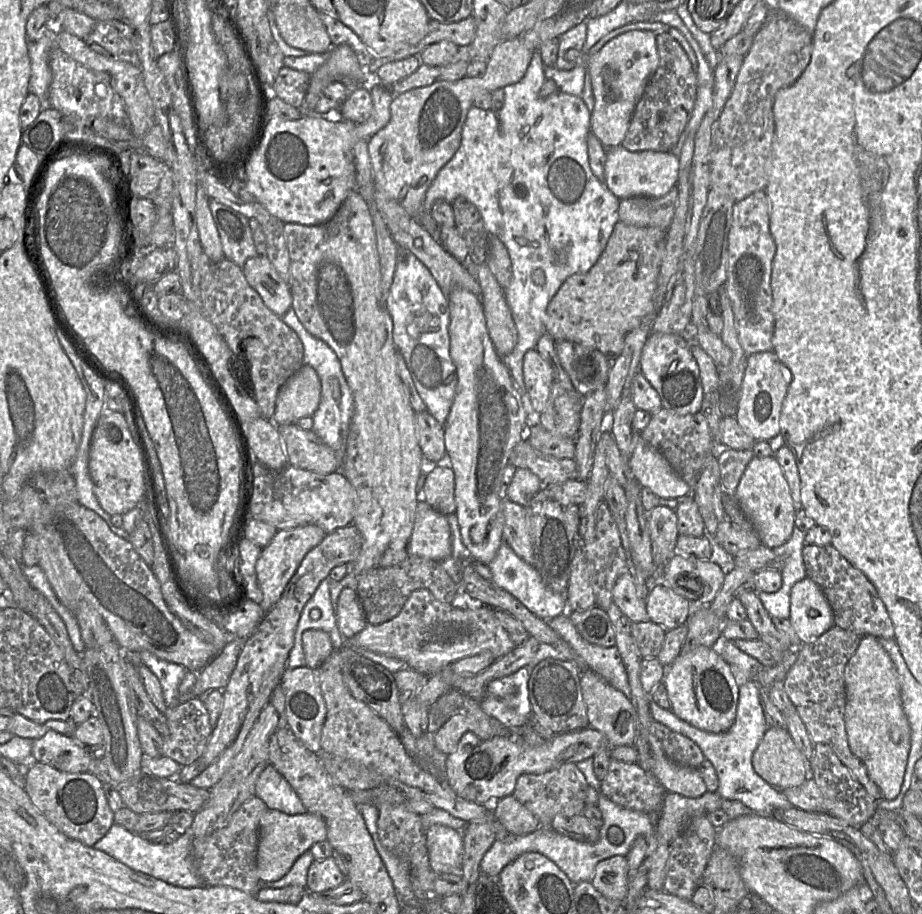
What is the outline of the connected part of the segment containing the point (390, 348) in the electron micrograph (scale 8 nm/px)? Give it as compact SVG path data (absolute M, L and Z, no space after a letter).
M356 189L352 190L341 204L335 215L323 224L302 225L296 223L285 223L284 237L290 258L289 288L292 294L292 308L294 309L299 321L304 326L304 328L313 336L327 343L336 353L340 360L342 371L352 391L354 399L354 413L347 437L345 459L341 472L351 483L356 493L356 509L352 524L355 525L362 537L361 551L354 561L347 563L347 567L348 572L351 571L360 576L365 571L378 566L381 555L389 546L403 548L407 546L407 543L411 537L418 502L417 482L422 472L422 463L424 460L424 456L416 434L416 412L411 406L409 393L398 373L396 347L393 341L392 318L385 306L381 306L379 303L381 271L376 245L375 230L369 207L359 192Z

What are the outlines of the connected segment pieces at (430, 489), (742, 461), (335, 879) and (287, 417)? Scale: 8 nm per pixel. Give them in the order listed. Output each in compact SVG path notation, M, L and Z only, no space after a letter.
M447 462L438 463L427 475L420 500L444 515L455 513L455 475Z
M720 448L717 460L720 469L722 492L728 496L735 496L736 488L751 459L753 450L734 450Z
M334 857L314 860L307 872L306 890L311 893L322 893L341 885L345 880Z
M304 363L280 388L271 420L276 426L280 426L312 417L319 406L320 397L319 376L312 366Z

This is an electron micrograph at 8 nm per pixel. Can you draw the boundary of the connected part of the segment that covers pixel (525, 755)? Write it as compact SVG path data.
M591 728L557 734L537 746L529 746L512 736L495 736L481 740L472 732L461 737L457 749L447 755L445 778L447 785L461 798L490 806L512 795L522 774L543 774L566 763L577 763L593 756L602 747L610 747L605 736Z

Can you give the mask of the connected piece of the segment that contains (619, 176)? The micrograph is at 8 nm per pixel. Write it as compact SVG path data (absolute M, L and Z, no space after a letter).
M621 146L606 150L604 184L618 199L630 197L662 197L679 179L679 157L672 152L630 152Z

